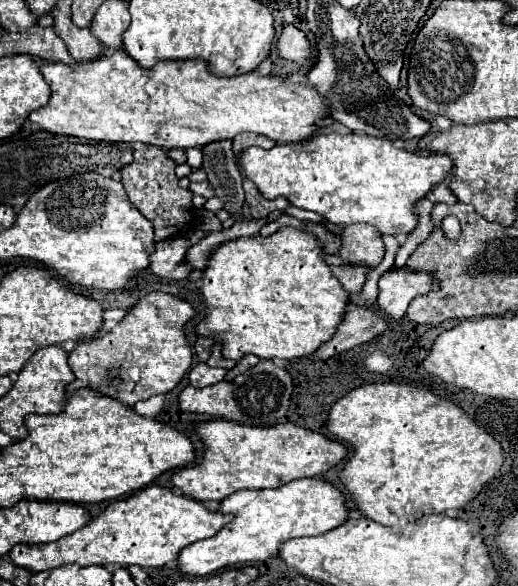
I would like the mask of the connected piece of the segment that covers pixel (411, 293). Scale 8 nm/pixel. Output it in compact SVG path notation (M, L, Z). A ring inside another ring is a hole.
M390 269L386 271L380 281L380 295L378 295L378 309L382 309L386 319L400 321L408 309L408 303L422 293L434 289L428 273L412 273L408 269Z

